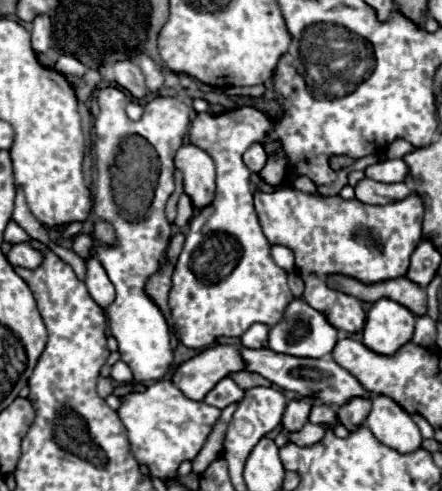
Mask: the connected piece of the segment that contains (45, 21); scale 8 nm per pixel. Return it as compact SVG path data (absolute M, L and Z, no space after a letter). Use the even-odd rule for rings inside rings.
M37 16L33 20L33 30L31 30L31 48L35 54L47 52L51 42L51 22L47 16Z

